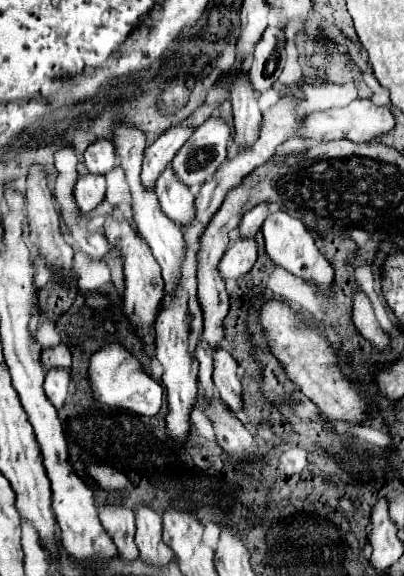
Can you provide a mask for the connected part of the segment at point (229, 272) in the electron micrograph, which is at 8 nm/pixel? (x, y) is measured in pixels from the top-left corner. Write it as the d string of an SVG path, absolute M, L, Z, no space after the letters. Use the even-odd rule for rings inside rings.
M234 235L230 239L230 245L224 253L224 257L218 263L218 271L224 277L224 281L238 281L240 277L244 277L256 263L256 241L254 239L242 239L238 235Z

